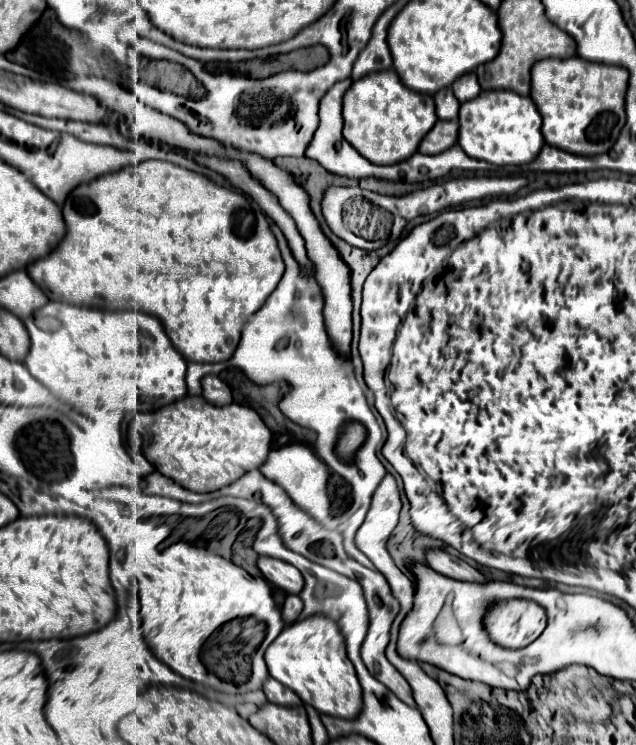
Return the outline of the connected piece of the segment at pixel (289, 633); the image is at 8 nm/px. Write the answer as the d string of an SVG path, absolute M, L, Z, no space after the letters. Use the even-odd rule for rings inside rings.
M314 614L288 624L266 648L264 660L272 678L294 690L302 702L314 706L318 712L340 718L352 718L360 712L360 684L346 656L340 628L332 618Z

